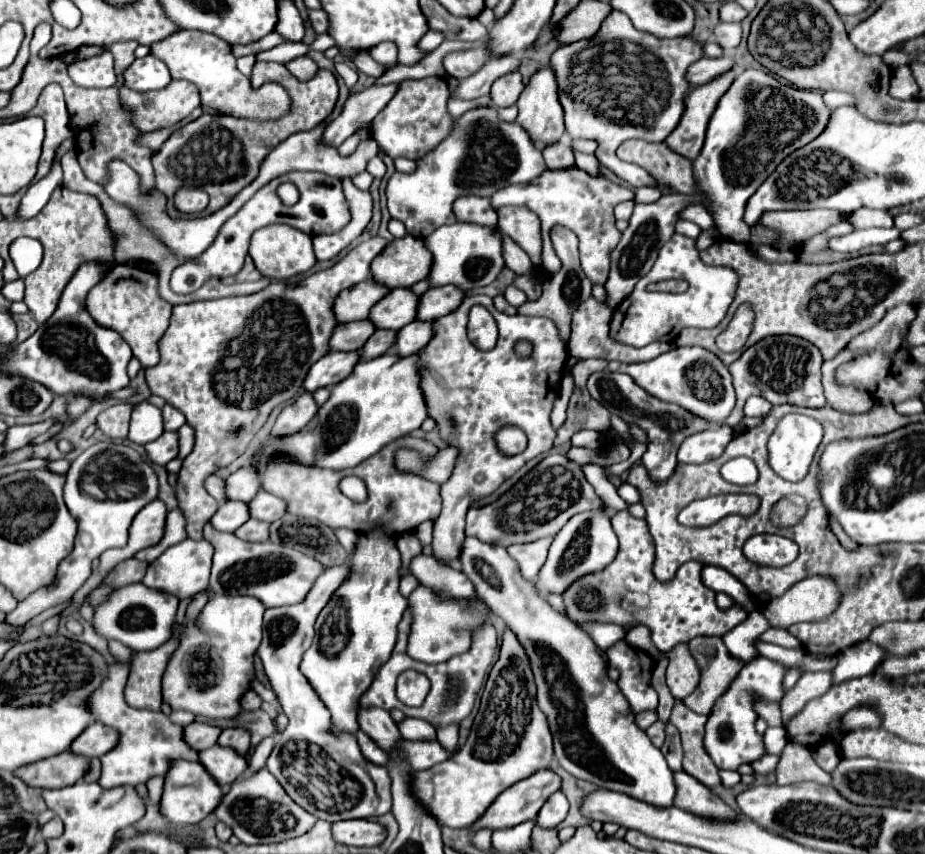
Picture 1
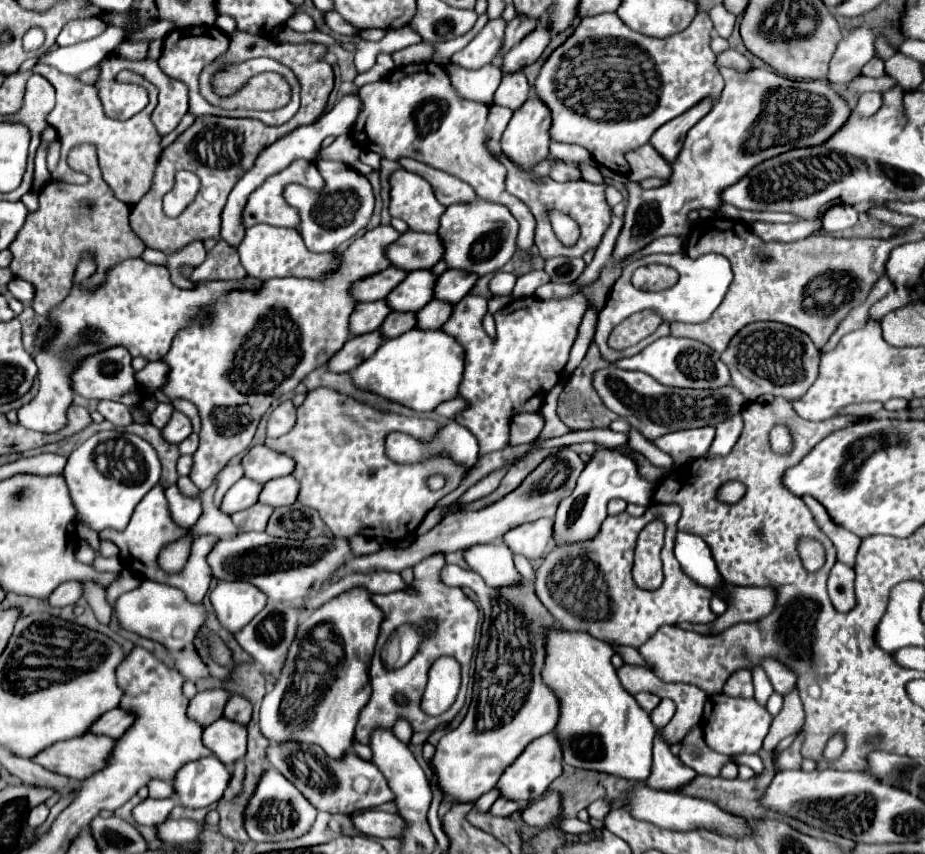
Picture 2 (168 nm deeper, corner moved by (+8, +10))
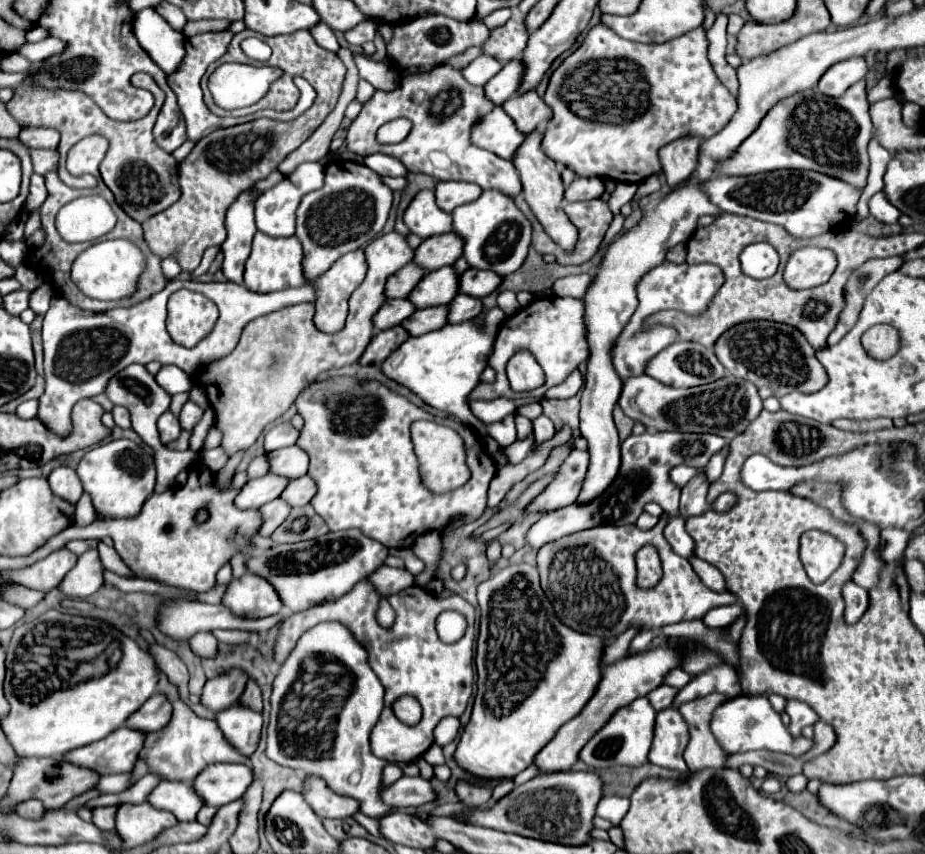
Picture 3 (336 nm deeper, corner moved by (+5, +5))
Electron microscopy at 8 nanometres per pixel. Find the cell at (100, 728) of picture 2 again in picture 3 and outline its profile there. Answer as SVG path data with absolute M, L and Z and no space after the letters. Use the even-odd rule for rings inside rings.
M155 693L145 705L133 713L133 717L127 719L127 727L141 729L141 731L161 731L171 717L171 705L169 699L165 699L161 693Z

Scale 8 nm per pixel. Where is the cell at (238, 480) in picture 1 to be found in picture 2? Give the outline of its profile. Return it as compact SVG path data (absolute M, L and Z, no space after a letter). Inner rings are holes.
M254 446L242 458L242 468L246 478L258 480L260 484L264 484L266 480L288 476L294 470L294 460L266 446Z

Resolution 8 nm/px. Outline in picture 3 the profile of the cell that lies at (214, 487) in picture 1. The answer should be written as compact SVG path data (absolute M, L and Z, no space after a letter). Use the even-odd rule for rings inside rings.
M267 455L255 457L255 459L249 463L249 467L247 467L249 479L253 479L253 477L263 477L263 475L267 475L267 473L269 473L269 461L267 461Z

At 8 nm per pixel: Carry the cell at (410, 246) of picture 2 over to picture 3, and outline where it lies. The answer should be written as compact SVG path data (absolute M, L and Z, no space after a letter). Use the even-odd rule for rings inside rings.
M453 231L425 239L415 251L415 263L425 271L435 271L453 265L463 255L463 241Z

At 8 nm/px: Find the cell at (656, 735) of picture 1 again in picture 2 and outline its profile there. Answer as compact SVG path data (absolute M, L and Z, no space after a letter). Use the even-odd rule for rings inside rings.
M662 700L656 708L654 708L654 712L650 714L650 718L652 718L652 724L654 724L654 728L656 730L662 730L668 722L670 722L670 718L674 716L674 702L672 700Z

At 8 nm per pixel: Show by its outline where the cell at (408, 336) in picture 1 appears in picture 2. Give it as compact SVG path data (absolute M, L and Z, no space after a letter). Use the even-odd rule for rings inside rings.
M432 300L422 310L416 312L416 316L418 316L416 328L418 330L440 330L442 324L448 320L450 312L452 312L452 304Z

